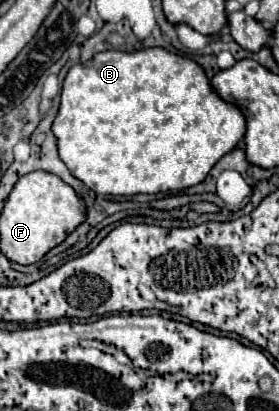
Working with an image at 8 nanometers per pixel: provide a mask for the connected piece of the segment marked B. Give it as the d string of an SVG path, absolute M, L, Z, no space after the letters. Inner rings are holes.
M163 48L131 54L109 50L69 68L51 132L57 138L59 158L89 190L111 196L133 196L185 190L203 182L219 158L241 142L245 118L241 118L237 106L229 106L213 94L203 68L191 58L171 54Z

